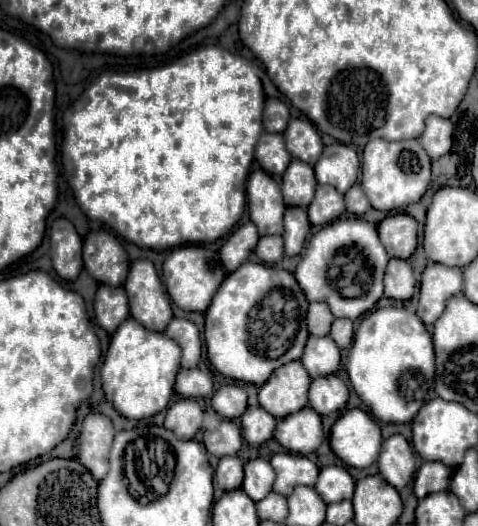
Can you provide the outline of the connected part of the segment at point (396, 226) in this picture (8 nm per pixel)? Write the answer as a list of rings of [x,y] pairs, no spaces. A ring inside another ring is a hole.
[[[407,213],[389,215],[379,225],[379,239],[391,257],[409,259],[417,247],[417,221]]]

